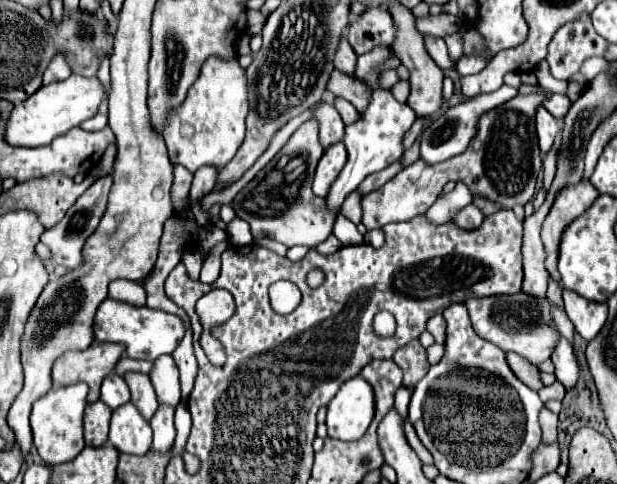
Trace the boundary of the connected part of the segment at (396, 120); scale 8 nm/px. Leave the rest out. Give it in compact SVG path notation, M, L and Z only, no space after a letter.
M377 47L377 49L365 53L365 55L361 55L361 57L357 59L357 73L355 73L355 77L361 79L363 83L369 83L373 95L371 95L371 103L369 103L367 111L361 113L359 121L355 121L353 125L347 125L347 127L345 127L345 139L343 139L343 143L345 143L345 147L347 147L349 159L347 159L347 165L343 167L343 171L341 171L341 175L339 175L337 181L333 183L333 189L329 191L329 197L327 197L329 209L337 209L337 211L339 211L341 203L345 201L345 197L347 197L353 189L357 189L359 183L361 183L367 175L371 175L371 173L375 173L375 171L381 171L381 169L385 169L387 165L391 165L393 161L397 161L397 159L403 155L403 145L401 145L403 135L405 135L405 133L411 129L411 125L417 121L417 113L415 113L409 105L395 101L387 89L381 89L381 87L377 85L379 73L375 73L373 67L379 65L379 63L383 63L389 55L391 55L391 49L389 49L389 47Z

